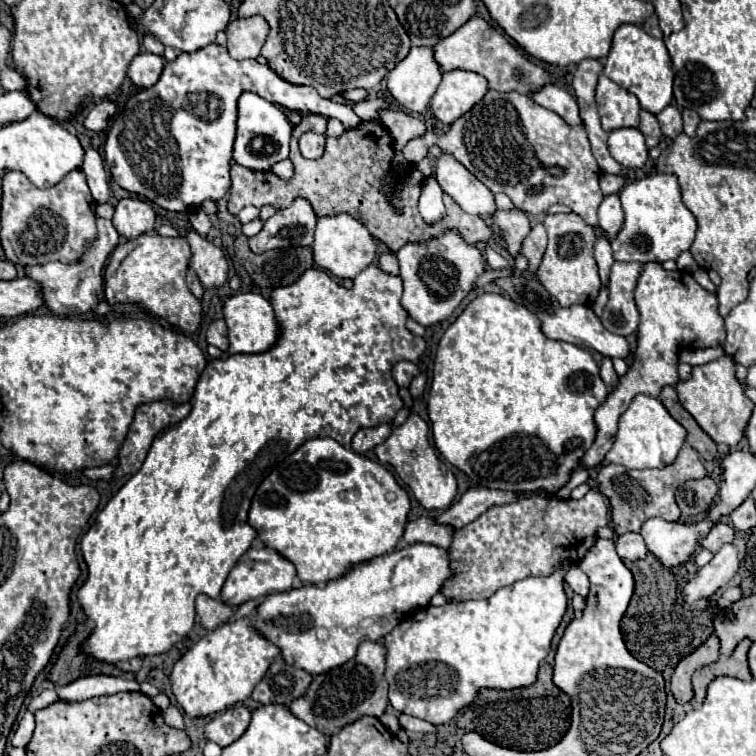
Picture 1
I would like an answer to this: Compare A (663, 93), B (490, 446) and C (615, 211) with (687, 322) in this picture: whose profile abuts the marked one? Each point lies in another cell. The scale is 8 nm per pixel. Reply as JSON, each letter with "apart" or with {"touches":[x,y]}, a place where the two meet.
{"A":"apart","B":{"touches":[596,429]},"C":"apart"}

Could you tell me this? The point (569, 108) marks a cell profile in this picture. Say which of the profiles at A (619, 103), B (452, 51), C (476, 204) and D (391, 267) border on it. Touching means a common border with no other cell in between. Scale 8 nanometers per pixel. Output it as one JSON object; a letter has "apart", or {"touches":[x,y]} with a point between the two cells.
{"A":"apart","B":{"touches":[541,87]},"C":"apart","D":"apart"}

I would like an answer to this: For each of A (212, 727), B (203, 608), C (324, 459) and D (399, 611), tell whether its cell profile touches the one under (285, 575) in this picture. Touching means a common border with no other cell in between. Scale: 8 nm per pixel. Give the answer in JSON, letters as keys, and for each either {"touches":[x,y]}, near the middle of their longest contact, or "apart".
{"A":"apart","B":{"touches":[226,603]},"C":{"touches":[281,555]},"D":{"touches":[276,593]}}

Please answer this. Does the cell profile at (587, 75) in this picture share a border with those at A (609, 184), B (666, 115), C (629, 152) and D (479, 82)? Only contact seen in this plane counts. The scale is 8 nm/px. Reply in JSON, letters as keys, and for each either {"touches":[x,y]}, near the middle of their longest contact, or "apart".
{"A":{"touches":[612,174]},"B":"apart","C":{"touches":[611,155]},"D":"apart"}

